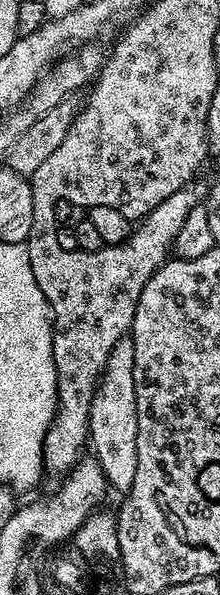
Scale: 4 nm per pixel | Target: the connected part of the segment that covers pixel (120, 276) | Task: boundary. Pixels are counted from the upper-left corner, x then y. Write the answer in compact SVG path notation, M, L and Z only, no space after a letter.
M191 184L182 190L172 192L172 196L168 196L168 200L164 200L150 214L141 219L137 223L136 229L131 233L130 237L125 238L120 244L115 246L103 245L96 252L88 252L87 250L76 249L72 252L60 248L60 244L56 244L53 236L46 238L46 274L50 279L45 279L42 291L46 297L46 303L50 305L50 316L54 327L54 335L52 336L52 356L56 364L56 376L58 377L58 407L54 409L54 418L50 422L50 427L46 433L46 439L42 445L42 461L45 469L50 470L57 476L65 475L66 471L83 457L84 451L88 446L88 435L90 433L90 405L94 399L94 389L98 387L98 380L104 372L104 364L108 364L108 352L112 352L112 348L116 348L116 344L121 338L127 337L131 333L134 325L134 317L136 316L136 304L140 300L140 292L144 292L144 284L148 284L148 280L154 275L159 268L168 260L168 248L173 247L176 236L180 232L180 228L184 228L184 220L188 216L188 212L192 212L192 208L200 205L204 198L204 190L198 187L198 184Z

